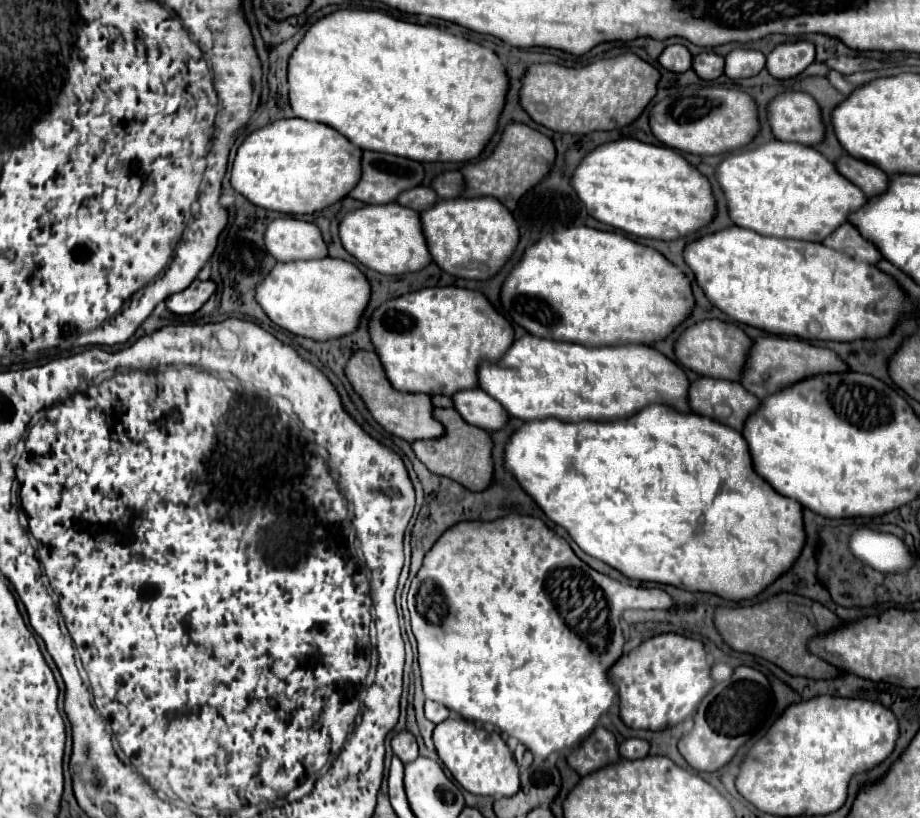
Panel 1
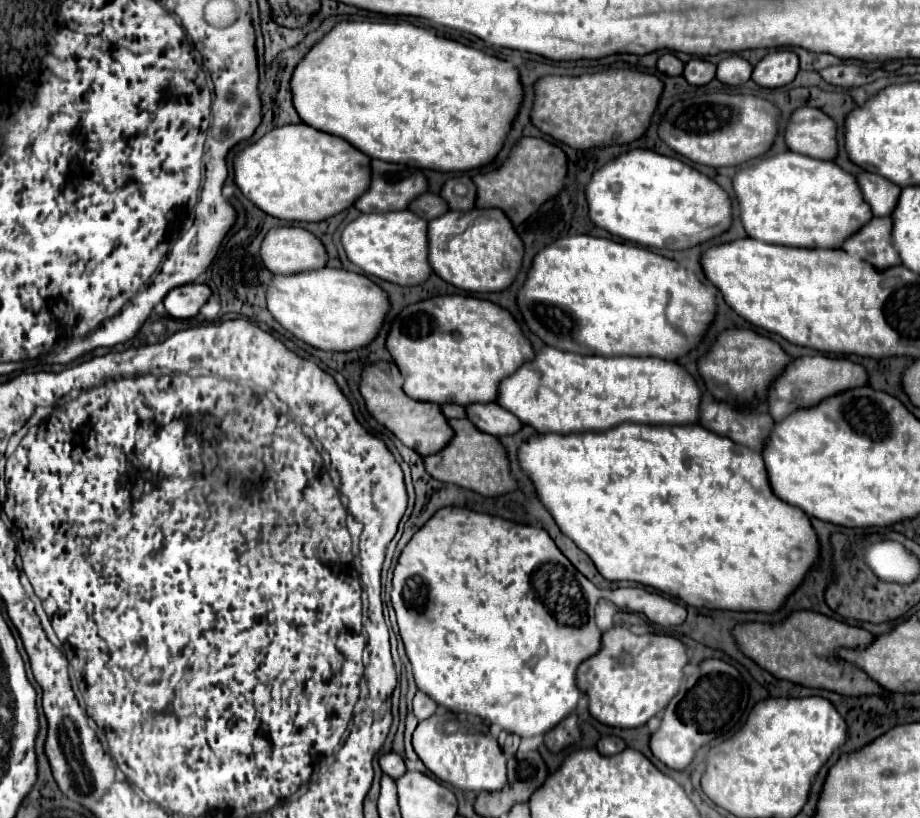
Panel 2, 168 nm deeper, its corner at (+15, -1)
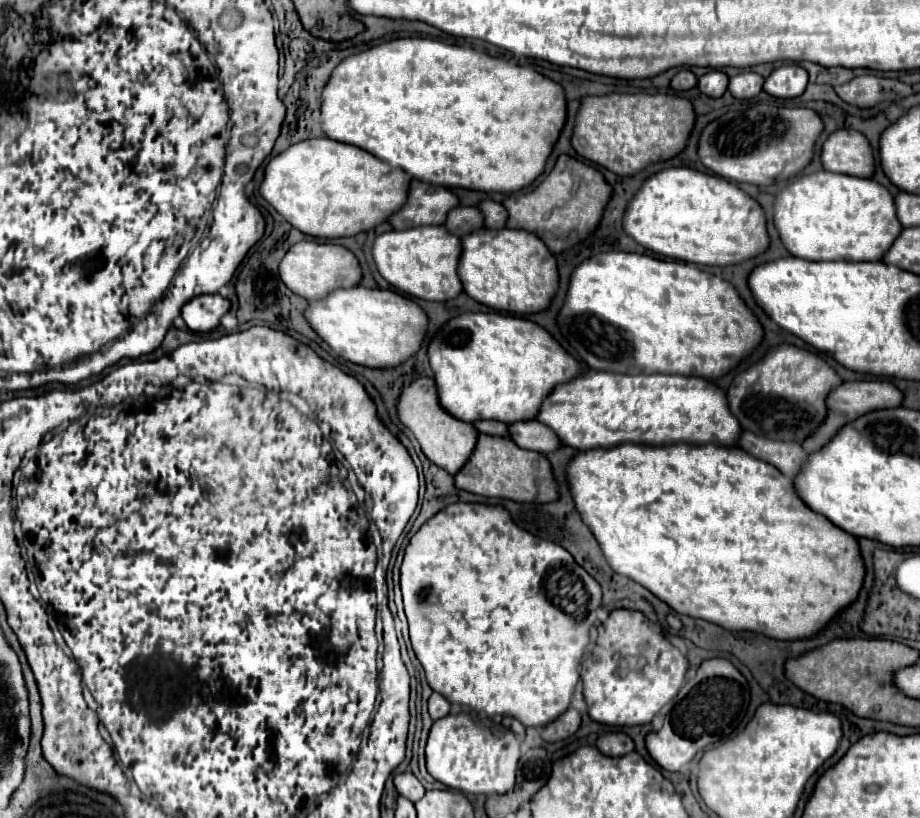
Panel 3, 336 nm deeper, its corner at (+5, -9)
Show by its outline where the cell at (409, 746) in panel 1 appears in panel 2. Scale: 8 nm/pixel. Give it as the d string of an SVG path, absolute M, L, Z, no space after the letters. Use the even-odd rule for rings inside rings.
M394 751L380 755L380 767L382 767L382 771L384 771L386 775L390 775L392 779L398 779L398 777L406 771L404 759L402 759L398 753L394 753Z

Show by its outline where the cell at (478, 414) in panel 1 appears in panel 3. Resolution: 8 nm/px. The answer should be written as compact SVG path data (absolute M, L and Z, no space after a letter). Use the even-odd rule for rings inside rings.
M518 421L510 425L510 437L522 449L538 451L538 453L552 453L562 447L558 435L540 421Z

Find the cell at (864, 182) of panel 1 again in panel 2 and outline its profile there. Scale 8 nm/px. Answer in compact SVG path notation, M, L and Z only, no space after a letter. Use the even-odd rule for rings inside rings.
M858 173L856 175L858 187L866 199L866 203L872 207L874 217L886 217L892 213L898 197L900 197L900 187L894 185L892 181L876 175L876 173Z

